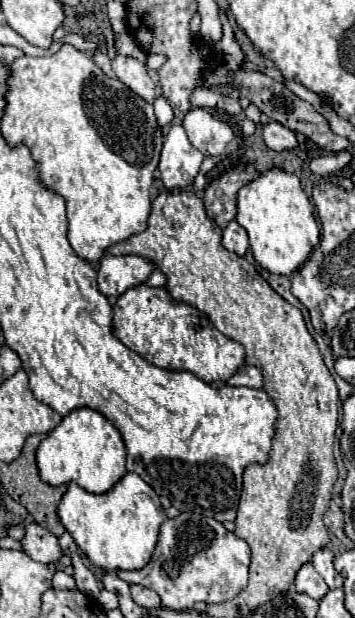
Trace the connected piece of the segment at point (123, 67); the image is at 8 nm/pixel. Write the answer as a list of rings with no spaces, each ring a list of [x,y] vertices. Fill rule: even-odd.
[[[117,55],[113,59],[113,71],[131,91],[135,91],[147,103],[155,101],[155,97],[157,97],[155,95],[155,83],[153,83],[149,71],[145,69],[145,65],[141,61]]]

